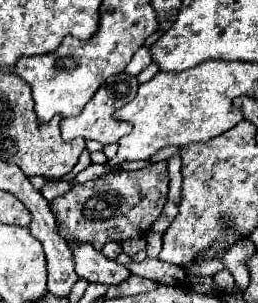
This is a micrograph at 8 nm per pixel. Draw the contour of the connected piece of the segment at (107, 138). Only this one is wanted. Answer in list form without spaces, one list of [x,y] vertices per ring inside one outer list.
[[[119,73],[115,77],[109,77],[109,81],[95,93],[93,101],[89,101],[89,105],[85,105],[85,109],[77,117],[61,119],[61,135],[63,135],[63,139],[73,141],[77,137],[83,137],[83,139],[95,139],[95,141],[99,141],[103,145],[117,143],[123,135],[127,135],[131,131],[131,125],[125,123],[125,121],[113,119],[113,111],[123,107],[125,103],[129,103],[135,97],[137,89],[139,89],[137,77],[129,77],[127,73]]]

